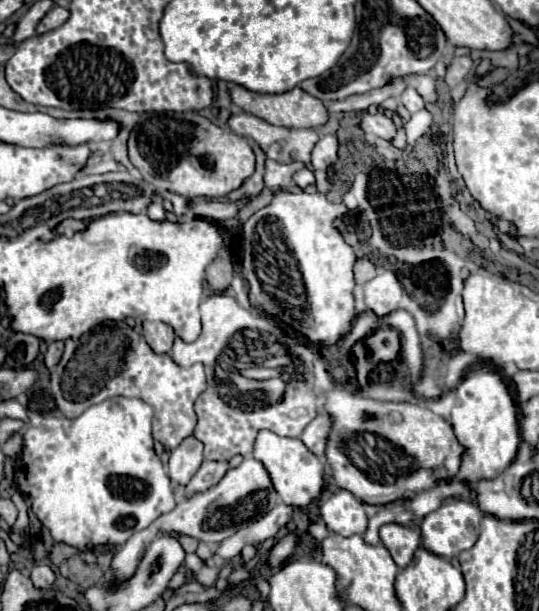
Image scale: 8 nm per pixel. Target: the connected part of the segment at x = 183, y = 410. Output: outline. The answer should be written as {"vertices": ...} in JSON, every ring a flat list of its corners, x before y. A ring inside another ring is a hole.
{"vertices":[[111,322,97,326,79,340,65,340,65,352,59,364,51,370,51,386,57,408,67,418,77,418,77,414,83,414,89,406,115,396,147,402,155,412,153,438,173,450,195,430,197,416,193,404,205,390,205,374,201,364,183,368,171,358,171,354,153,352,139,330,129,328,123,322],[115,340,117,348,109,352,109,344,115,344]]}

